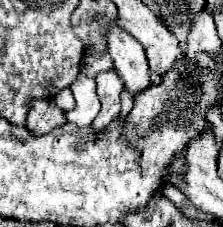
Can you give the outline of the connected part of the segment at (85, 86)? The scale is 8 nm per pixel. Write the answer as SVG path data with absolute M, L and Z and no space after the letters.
M80 74L76 78L76 82L70 86L70 90L74 92L76 108L66 112L66 118L78 127L90 126L92 120L96 118L96 114L100 112L100 100L96 96L94 78L90 78L86 74Z

